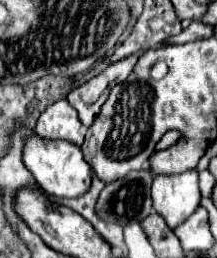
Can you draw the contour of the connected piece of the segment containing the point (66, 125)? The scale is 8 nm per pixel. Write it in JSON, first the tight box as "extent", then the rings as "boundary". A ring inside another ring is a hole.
{"extent":[35,99,85,145],"boundary":[[[65,99],[55,101],[39,115],[35,133],[41,139],[65,139],[75,145],[81,145],[85,139],[85,127],[79,123],[75,109]]]}

